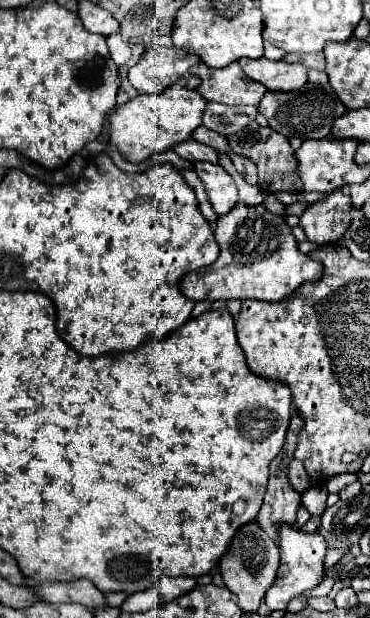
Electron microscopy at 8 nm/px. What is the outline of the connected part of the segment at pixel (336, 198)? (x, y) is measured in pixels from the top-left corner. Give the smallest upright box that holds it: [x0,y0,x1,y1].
[299,190,351,244]

